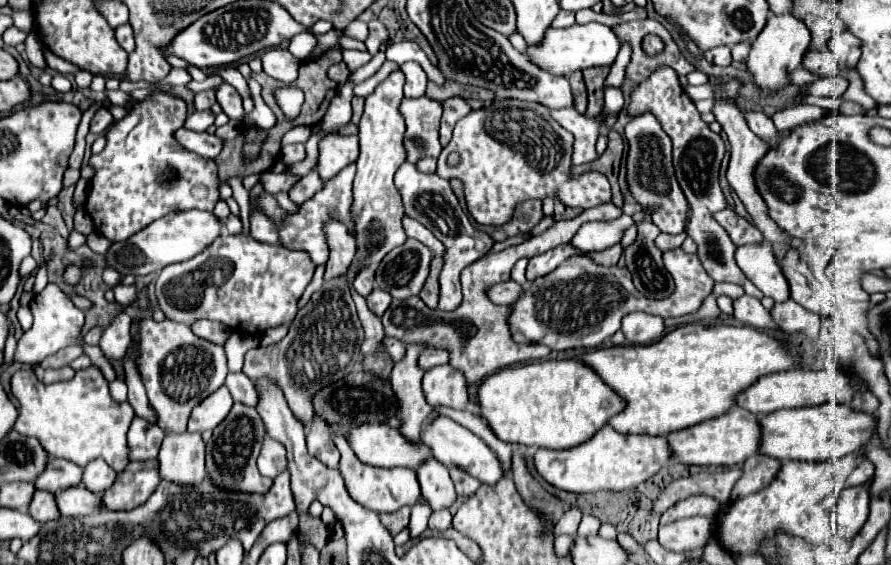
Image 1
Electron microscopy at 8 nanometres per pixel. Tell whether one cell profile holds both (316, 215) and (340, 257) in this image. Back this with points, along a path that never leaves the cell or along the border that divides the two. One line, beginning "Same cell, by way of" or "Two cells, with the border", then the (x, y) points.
Two cells, with the border (325, 264), (328, 260), (329, 247), (327, 246), (323, 228), (327, 220), (343, 221), (349, 227), (350, 233), (353, 234)

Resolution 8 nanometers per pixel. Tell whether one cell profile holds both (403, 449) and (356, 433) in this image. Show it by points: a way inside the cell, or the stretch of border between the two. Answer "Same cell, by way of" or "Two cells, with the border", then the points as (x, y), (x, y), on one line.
Same cell, by way of (381, 437)

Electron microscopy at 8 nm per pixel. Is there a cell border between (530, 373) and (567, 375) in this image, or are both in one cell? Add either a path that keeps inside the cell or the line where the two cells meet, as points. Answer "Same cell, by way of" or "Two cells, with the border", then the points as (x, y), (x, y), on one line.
Same cell, by way of (547, 379)

